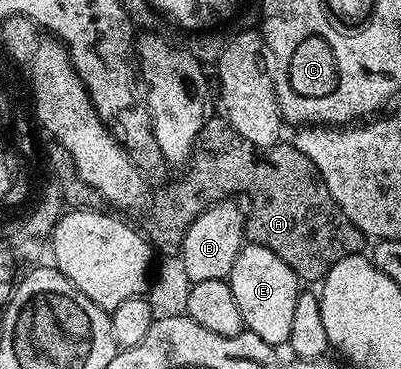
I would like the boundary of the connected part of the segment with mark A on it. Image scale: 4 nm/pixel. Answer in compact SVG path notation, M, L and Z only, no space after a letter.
M223 116L209 117L204 127L198 132L196 142L192 145L191 155L186 163L184 175L177 182L169 181L161 185L160 191L153 193L150 205L147 207L148 219L142 225L143 233L146 235L153 251L157 255L172 254L179 255L180 245L194 220L206 212L216 202L235 199L235 194L245 194L252 201L252 207L247 207L244 216L244 237L253 246L270 248L274 256L282 256L286 264L294 271L301 283L319 283L330 272L338 260L346 260L346 256L354 256L361 253L365 248L366 235L355 228L348 230L349 218L338 208L334 196L326 188L326 184L320 179L319 172L314 164L303 154L298 152L294 144L277 144L266 151L266 157L255 146L250 145Z

